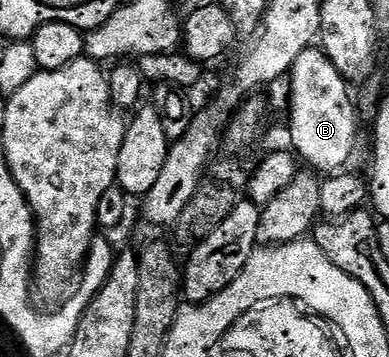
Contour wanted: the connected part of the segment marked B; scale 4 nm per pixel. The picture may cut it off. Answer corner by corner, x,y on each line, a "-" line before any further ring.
310,47
295,59
287,74
288,81
289,137
296,156
325,175
344,170
357,149
357,109
349,94
350,82
335,71
335,63
327,59
320,47

